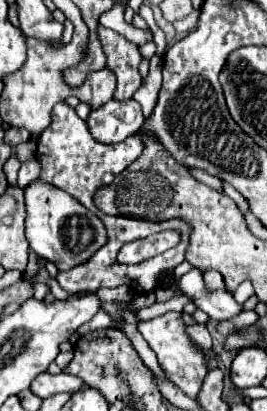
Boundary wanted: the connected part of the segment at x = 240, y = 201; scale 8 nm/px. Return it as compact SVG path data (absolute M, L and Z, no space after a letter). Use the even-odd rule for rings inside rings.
M223 183L223 191L225 191L225 195L227 197L231 197L237 203L237 207L245 213L245 211L249 211L249 205L247 205L247 201L245 201L245 198L243 195L237 191L237 189L233 189L229 183Z

